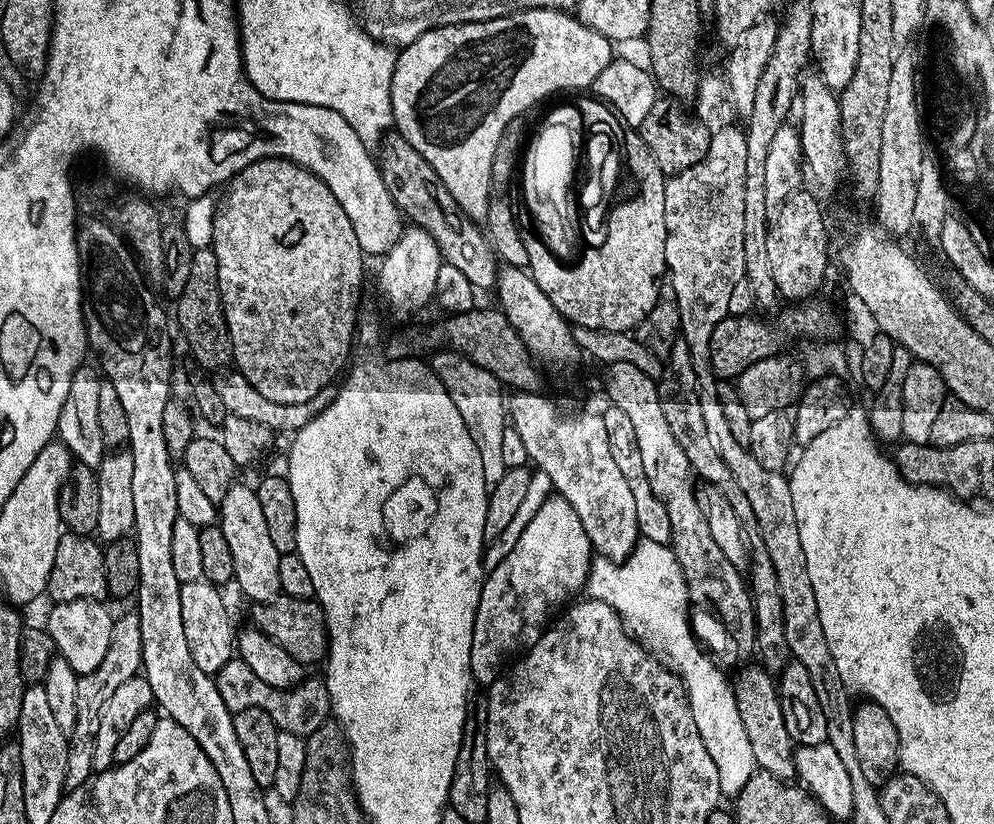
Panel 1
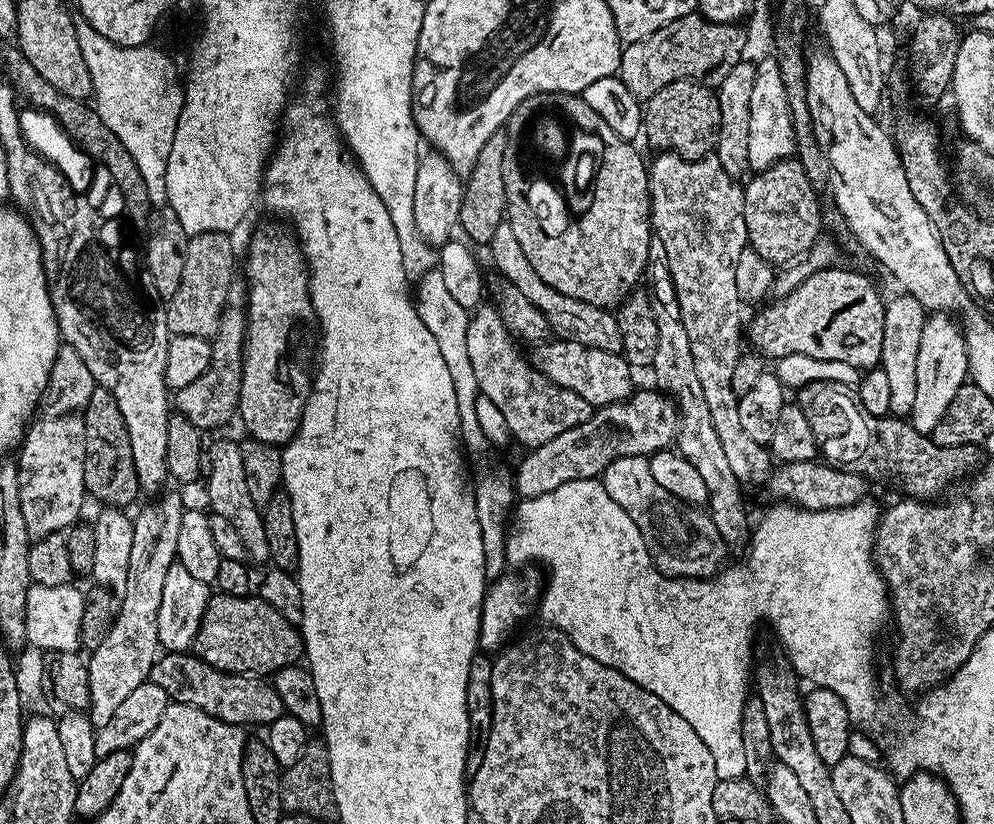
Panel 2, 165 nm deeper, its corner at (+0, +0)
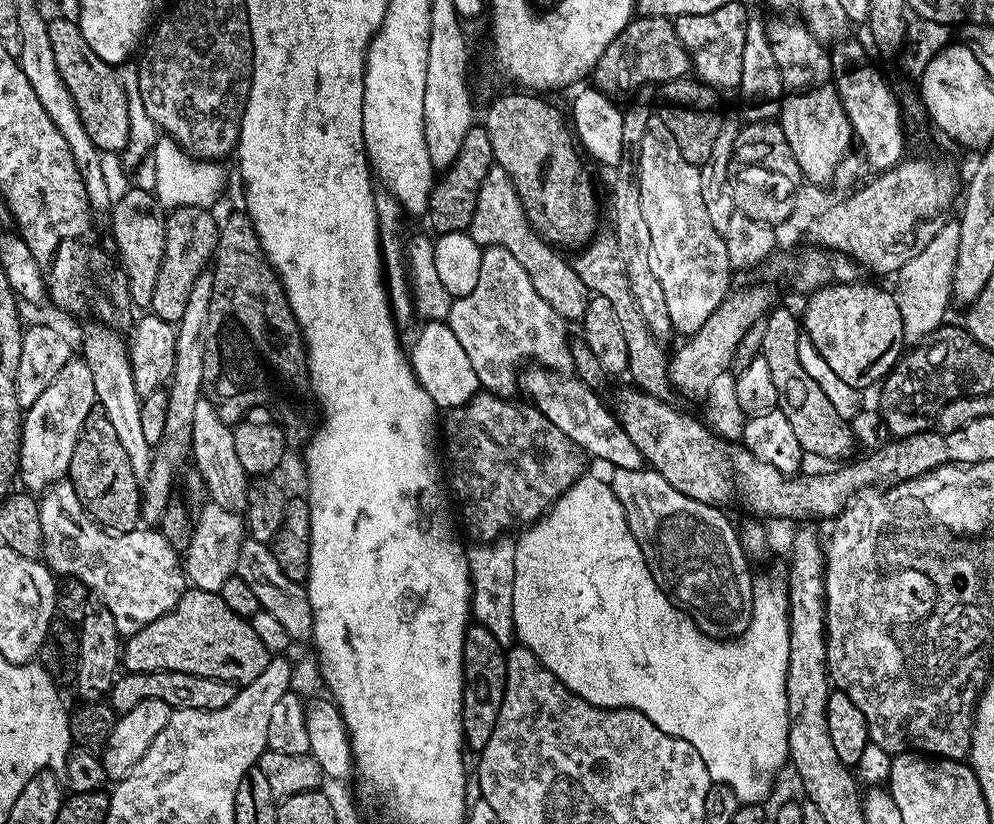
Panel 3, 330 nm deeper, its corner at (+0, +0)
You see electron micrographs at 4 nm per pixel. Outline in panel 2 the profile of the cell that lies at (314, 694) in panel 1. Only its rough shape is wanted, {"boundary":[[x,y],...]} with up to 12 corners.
{"boundary":[[199,656],[156,657],[169,701],[237,726],[273,724],[282,698],[256,674]]}

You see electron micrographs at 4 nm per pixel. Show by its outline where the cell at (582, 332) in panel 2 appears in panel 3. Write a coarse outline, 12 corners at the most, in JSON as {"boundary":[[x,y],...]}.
{"boundary":[[497,164],[479,187],[468,233],[510,250],[565,321],[588,287],[526,218]]}

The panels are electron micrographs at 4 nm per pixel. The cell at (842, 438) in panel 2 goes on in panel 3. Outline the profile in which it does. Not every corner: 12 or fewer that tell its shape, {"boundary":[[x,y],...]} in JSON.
{"boundary":[[788,308],[763,321],[777,407],[801,451],[847,459],[851,425],[805,374],[802,324]]}

